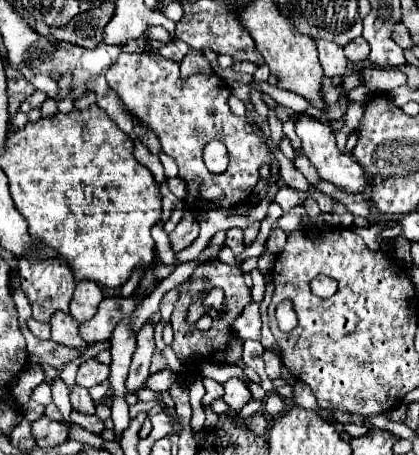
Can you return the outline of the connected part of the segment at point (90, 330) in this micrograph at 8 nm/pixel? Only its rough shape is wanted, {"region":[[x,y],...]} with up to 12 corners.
{"region":[[108,297],[80,325],[88,343],[106,341],[136,309],[136,297]]}

